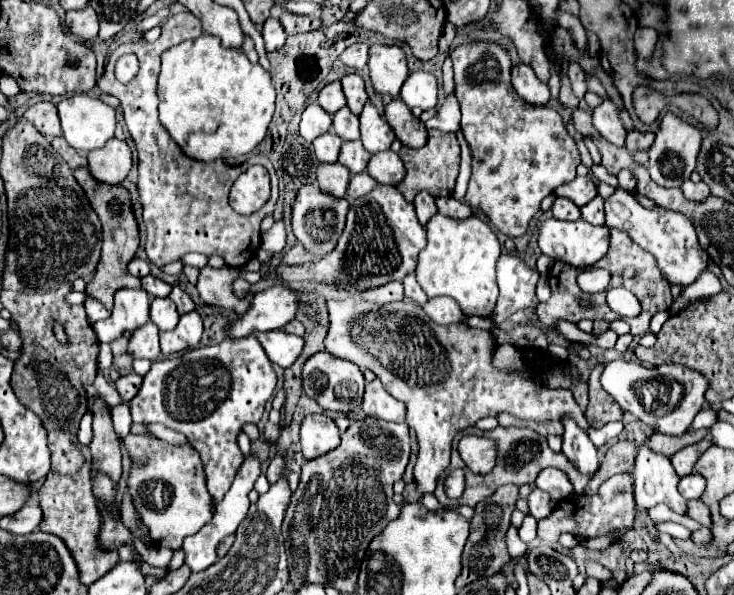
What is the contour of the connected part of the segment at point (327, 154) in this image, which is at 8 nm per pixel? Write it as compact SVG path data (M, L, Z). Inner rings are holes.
M326 132L322 136L318 136L314 142L314 152L316 152L316 158L320 162L326 162L326 164L332 164L338 160L338 152L340 152L340 136L336 136L334 132Z

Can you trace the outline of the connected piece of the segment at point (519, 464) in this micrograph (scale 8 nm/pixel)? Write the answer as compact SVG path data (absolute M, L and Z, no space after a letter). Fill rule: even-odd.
M498 426L498 428L490 430L490 432L480 432L478 428L466 428L464 434L476 434L476 436L484 436L484 438L494 440L496 446L498 446L498 460L496 460L496 466L488 474L466 472L466 490L464 490L464 496L458 498L458 500L446 498L446 494L444 494L444 478L440 478L438 484L436 484L434 496L440 500L440 504L444 508L456 508L456 506L472 506L474 508L480 500L492 496L496 492L496 488L504 486L504 484L516 484L516 486L534 484L538 472L544 470L546 466L554 466L554 468L560 468L562 472L566 472L570 482L574 484L574 492L576 494L584 494L584 488L586 488L590 476L584 476L584 474L576 472L574 464L570 464L568 458L562 452L554 452L548 446L548 440L544 436L540 436L538 432L534 432L530 428L502 428L502 426Z

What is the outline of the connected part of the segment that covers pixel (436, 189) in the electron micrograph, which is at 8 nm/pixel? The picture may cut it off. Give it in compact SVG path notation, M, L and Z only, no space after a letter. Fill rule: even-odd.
M428 130L426 146L422 146L422 148L402 146L398 154L400 154L402 162L406 164L408 174L396 188L402 192L402 196L408 202L414 202L414 196L422 190L430 192L434 198L452 196L456 176L458 176L458 164L460 164L460 146L458 146L456 134L448 134L448 132L440 132L440 130Z

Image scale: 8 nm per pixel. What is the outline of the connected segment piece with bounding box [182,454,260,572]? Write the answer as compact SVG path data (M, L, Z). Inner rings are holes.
M250 454L250 456L244 456L244 462L230 486L230 490L226 492L226 496L216 504L216 514L214 514L214 520L210 520L198 534L194 536L188 536L184 538L184 544L182 544L182 550L186 554L184 558L184 564L190 568L190 572L202 572L204 568L208 568L212 562L218 560L218 554L216 554L216 548L220 544L222 538L230 536L236 532L236 528L240 526L240 522L246 518L246 512L248 512L248 506L250 506L250 500L248 500L248 492L254 488L254 482L256 478L260 476L260 458L256 454Z

